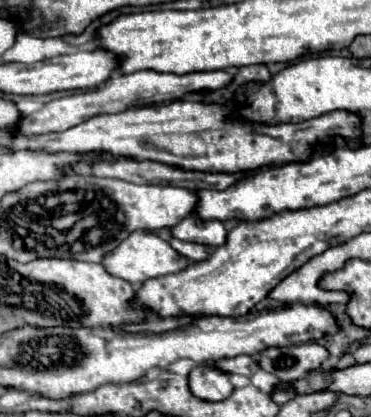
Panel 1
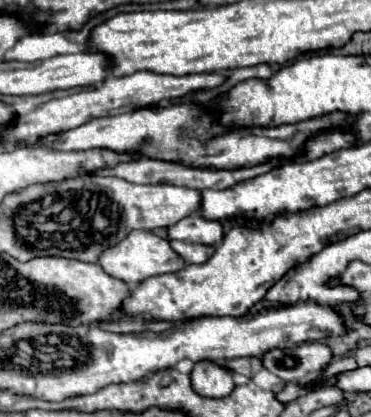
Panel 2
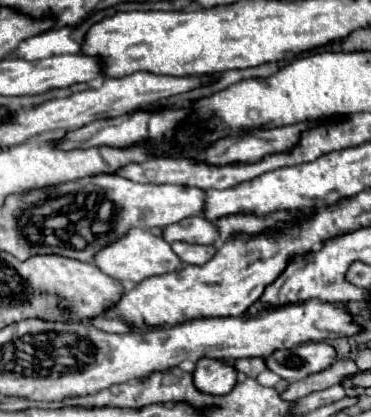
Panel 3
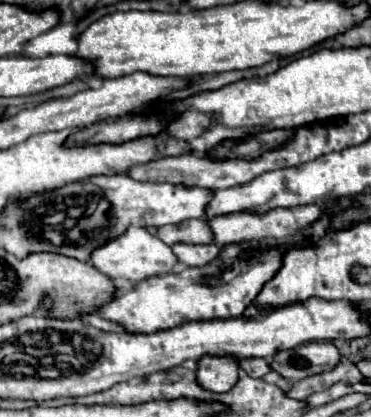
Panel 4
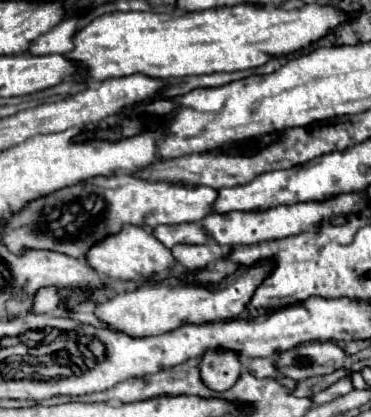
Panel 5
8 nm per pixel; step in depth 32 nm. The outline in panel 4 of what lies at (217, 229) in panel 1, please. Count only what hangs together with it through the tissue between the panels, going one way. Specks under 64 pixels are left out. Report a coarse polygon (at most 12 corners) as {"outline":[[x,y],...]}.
{"outline":[[186,220],[158,228],[158,238],[172,246],[210,244],[214,240],[204,220]]}

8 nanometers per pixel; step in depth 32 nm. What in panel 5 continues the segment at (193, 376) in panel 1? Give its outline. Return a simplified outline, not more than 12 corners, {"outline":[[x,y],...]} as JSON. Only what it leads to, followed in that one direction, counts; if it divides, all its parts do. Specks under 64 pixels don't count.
{"outline":[[218,348],[202,356],[200,376],[218,392],[238,380],[242,358]]}

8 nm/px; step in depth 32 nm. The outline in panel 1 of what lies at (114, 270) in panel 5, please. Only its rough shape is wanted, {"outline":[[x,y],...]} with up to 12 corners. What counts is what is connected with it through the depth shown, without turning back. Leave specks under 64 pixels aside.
{"outline":[[132,232],[102,260],[134,286],[190,262],[152,232]]}

